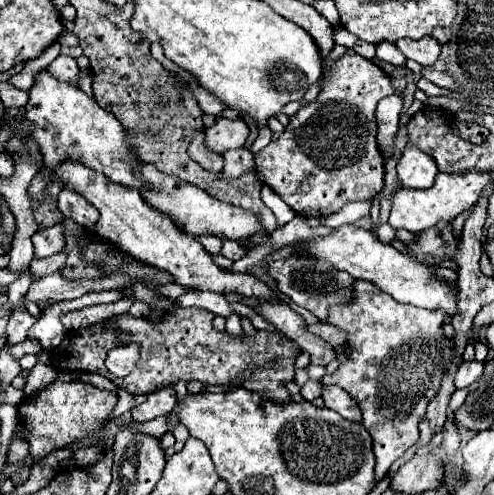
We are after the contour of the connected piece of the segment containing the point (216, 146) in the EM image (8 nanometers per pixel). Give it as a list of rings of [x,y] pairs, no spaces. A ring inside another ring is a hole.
[[[219,116],[215,120],[213,126],[209,126],[205,130],[205,142],[207,146],[217,152],[217,154],[223,154],[225,150],[231,150],[231,148],[239,148],[245,144],[247,136],[249,136],[249,126],[243,118],[225,118],[225,116]]]

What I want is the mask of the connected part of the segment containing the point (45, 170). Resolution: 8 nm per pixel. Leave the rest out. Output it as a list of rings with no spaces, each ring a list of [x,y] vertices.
[[[43,70],[35,76],[35,84],[29,90],[29,102],[25,110],[25,118],[35,126],[33,138],[37,138],[37,144],[41,146],[41,154],[45,158],[43,168],[37,172],[29,186],[29,194],[43,192],[51,172],[63,160],[77,160],[87,168],[103,172],[109,180],[121,186],[137,190],[147,188],[147,180],[143,180],[139,172],[145,162],[139,160],[135,148],[129,144],[129,134],[125,132],[125,128],[113,114],[97,106],[97,102],[77,86],[57,82],[47,70]]]

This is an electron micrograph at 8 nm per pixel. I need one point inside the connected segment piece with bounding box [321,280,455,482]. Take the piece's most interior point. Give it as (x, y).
(399, 354)

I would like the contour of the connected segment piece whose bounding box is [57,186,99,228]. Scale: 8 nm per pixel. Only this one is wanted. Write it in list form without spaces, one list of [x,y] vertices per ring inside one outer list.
[[[63,186],[61,194],[57,198],[57,206],[65,218],[69,218],[85,228],[93,228],[99,218],[99,212],[81,194],[71,190],[69,186]]]

